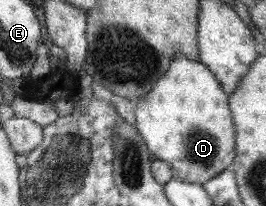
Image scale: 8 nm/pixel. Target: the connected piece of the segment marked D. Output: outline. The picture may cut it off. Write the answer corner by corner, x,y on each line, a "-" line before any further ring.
174,54
173,60
170,60
170,66
164,74
162,74
162,80
158,80
158,84
153,86
152,91
144,96
140,96
138,101
134,103
134,120
135,128
137,132
141,135
141,138
145,141
145,146
151,154
156,156
156,159
162,160
170,166
172,177
180,179
182,182
192,183
192,184
204,184
208,180
213,179
214,176
220,174
222,170
228,169
231,167
231,164
234,159
235,149
235,136
234,136
234,124
232,119
232,112
227,101
227,96
225,91
222,89
221,82
213,75
208,68
205,67
199,61
188,60
184,54

